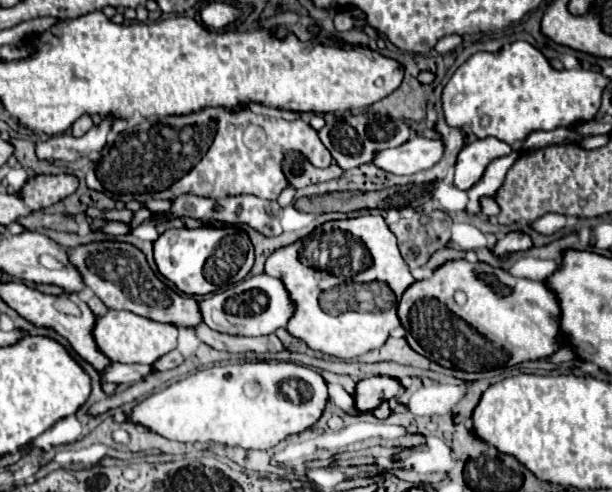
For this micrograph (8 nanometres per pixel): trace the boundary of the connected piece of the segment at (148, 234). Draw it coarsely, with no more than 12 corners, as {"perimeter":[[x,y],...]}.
{"perimeter":[[131,223],[130,233],[140,239],[154,242],[159,234],[154,226]]}

